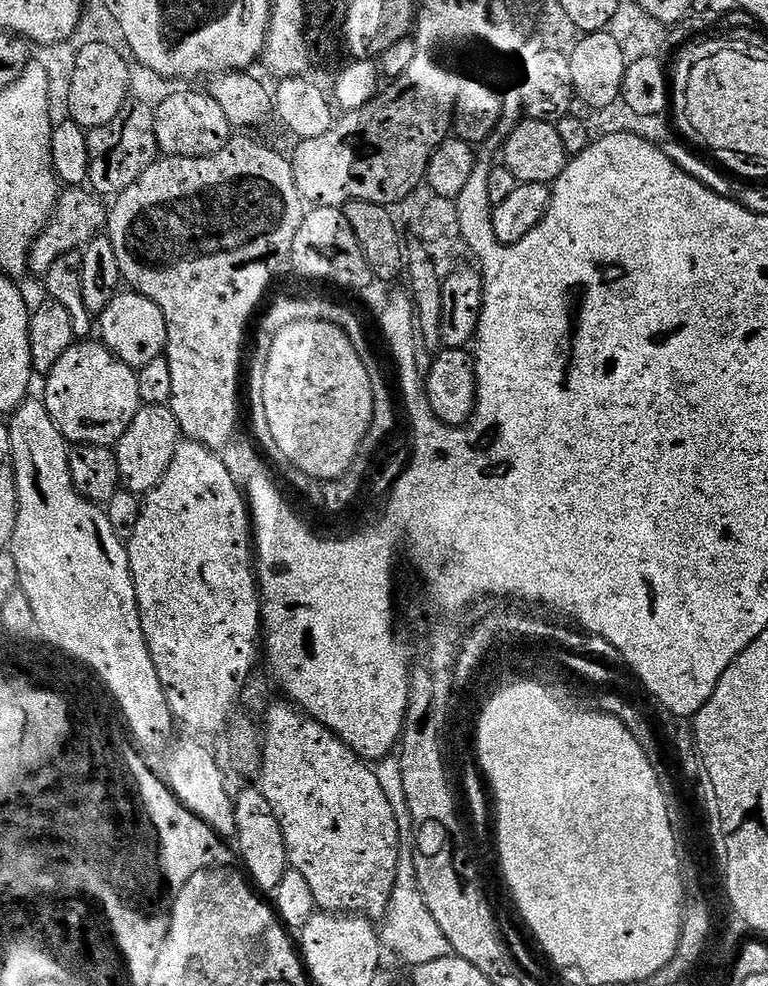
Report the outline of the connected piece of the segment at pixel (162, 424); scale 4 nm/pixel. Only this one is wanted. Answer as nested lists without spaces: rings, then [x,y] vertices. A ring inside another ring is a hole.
[[[163,404],[141,407],[136,415],[128,420],[128,428],[114,448],[121,485],[132,492],[140,492],[139,494],[151,492],[172,465],[181,440],[182,433],[171,407]]]

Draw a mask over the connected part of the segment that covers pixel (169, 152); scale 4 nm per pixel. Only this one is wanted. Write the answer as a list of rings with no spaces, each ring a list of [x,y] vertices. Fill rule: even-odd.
[[[176,92],[160,105],[157,103],[154,109],[157,146],[165,157],[209,156],[225,148],[233,139],[233,126],[211,94],[204,93],[203,96],[200,92]]]

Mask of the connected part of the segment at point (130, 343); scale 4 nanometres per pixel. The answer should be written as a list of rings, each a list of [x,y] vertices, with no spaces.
[[[135,290],[125,293],[125,296],[113,295],[112,301],[99,313],[99,339],[117,360],[133,370],[139,370],[162,356],[168,342],[168,327],[162,310],[153,300]]]

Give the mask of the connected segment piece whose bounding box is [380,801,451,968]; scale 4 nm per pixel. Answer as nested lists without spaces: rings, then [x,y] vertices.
[[[404,801],[399,803],[395,818],[399,828],[399,860],[395,872],[395,886],[391,890],[388,911],[384,915],[380,930],[381,947],[385,951],[394,952],[404,963],[409,964],[409,967],[415,968],[429,960],[449,955],[451,948],[434,918],[429,914],[428,896],[424,896],[424,884],[420,884],[420,872],[416,872],[416,852],[404,850],[412,848],[408,846],[408,842],[404,842],[404,836],[408,834],[404,824],[410,821],[409,807]]]

